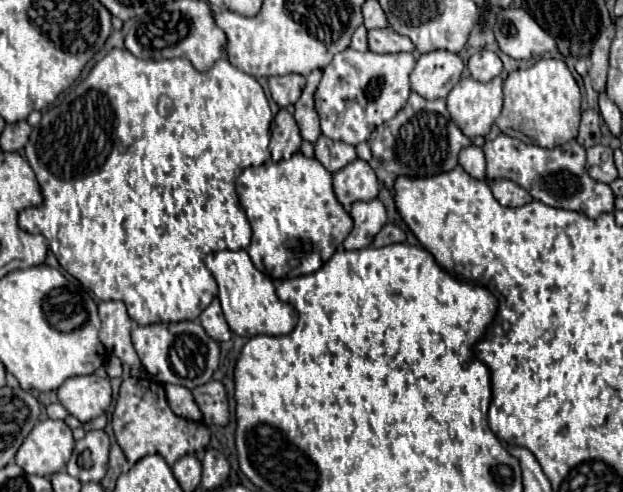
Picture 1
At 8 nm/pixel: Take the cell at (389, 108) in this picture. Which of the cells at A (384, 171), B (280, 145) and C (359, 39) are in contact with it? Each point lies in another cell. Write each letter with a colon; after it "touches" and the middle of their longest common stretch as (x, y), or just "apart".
A: touches (390, 117)
B: apart
C: touches (357, 50)

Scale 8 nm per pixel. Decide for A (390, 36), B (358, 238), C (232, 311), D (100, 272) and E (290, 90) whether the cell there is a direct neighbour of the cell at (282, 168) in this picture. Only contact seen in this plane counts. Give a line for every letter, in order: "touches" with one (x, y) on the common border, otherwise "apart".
A: apart
B: touches (351, 228)
C: touches (257, 268)
D: touches (239, 200)
E: apart

